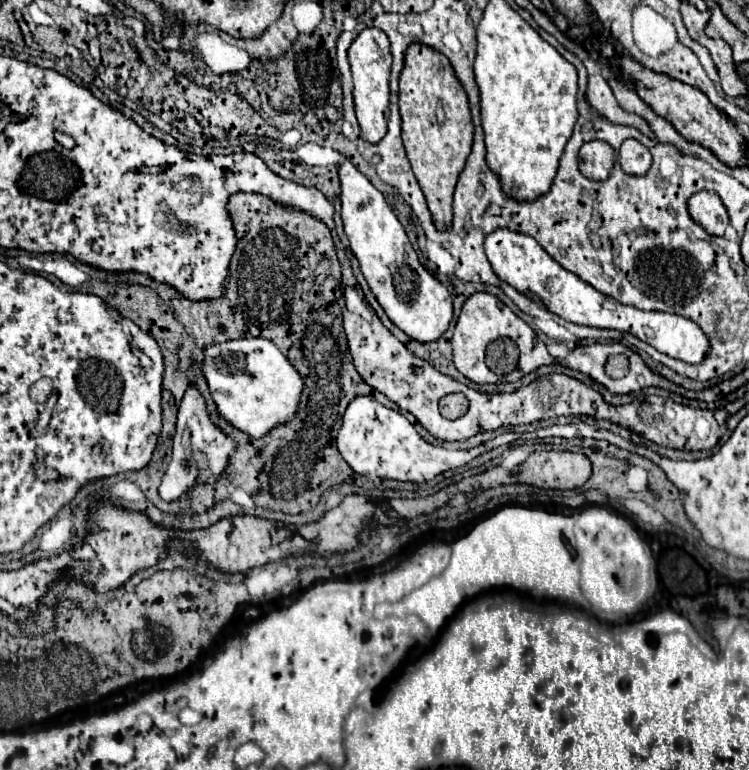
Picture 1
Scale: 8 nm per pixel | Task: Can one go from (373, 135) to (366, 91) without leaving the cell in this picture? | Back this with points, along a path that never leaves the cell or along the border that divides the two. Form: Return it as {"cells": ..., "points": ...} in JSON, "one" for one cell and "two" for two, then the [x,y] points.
{"cells":"one","points":[[363,101]]}

